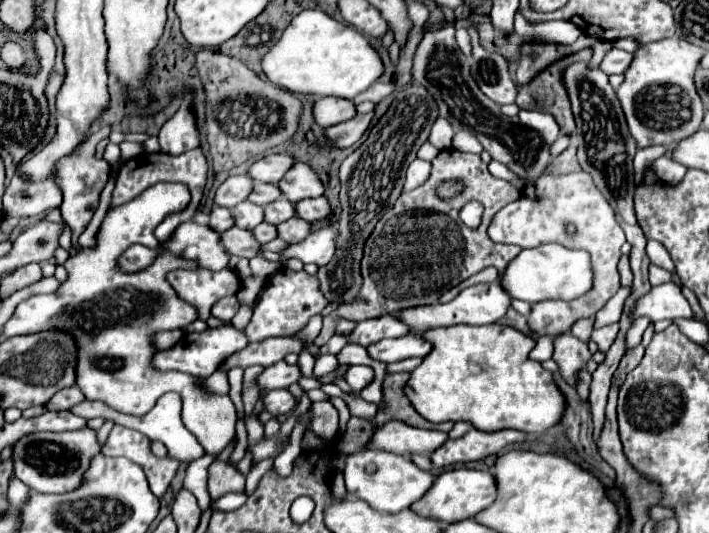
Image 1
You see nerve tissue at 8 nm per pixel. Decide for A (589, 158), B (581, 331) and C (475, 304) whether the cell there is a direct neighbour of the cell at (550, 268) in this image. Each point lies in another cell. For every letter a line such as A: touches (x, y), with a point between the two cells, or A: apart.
A: apart
B: apart
C: touches (506, 289)

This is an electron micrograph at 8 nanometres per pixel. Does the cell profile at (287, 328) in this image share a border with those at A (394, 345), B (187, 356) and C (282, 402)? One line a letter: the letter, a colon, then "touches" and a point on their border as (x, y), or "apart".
A: apart
B: touches (246, 336)
C: apart

